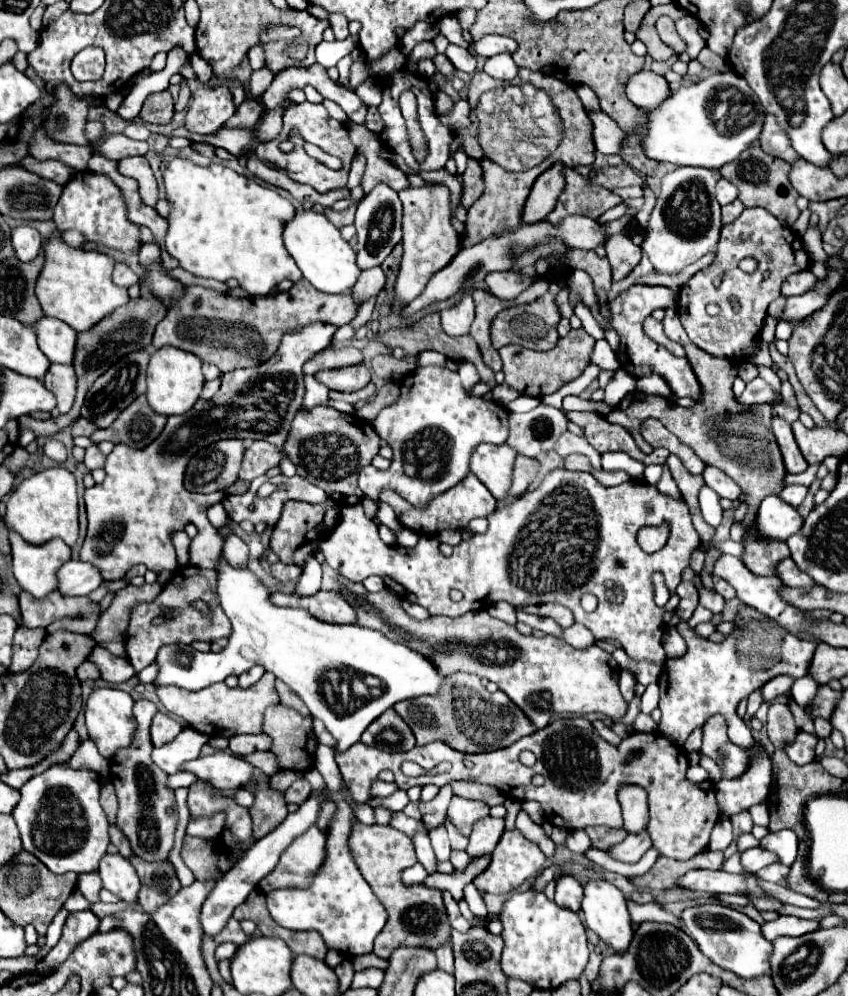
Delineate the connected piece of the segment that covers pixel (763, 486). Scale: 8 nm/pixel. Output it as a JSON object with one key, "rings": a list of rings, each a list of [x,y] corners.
{"rings":[[[675,308],[665,310],[663,326],[665,326],[665,334],[685,348],[687,360],[697,376],[697,382],[701,384],[701,398],[695,402],[695,406],[681,408],[681,406],[669,402],[667,398],[649,396],[649,394],[643,394],[641,390],[633,390],[623,398],[623,402],[613,412],[607,414],[607,420],[611,424],[623,426],[625,430],[631,430],[631,436],[633,436],[635,444],[639,446],[639,450],[643,454],[651,454],[651,446],[643,440],[643,436],[639,434],[639,428],[641,428],[643,420],[659,418],[663,422],[663,426],[669,432],[673,432],[683,444],[687,444],[705,464],[715,466],[715,468],[723,470],[727,476],[731,476],[741,486],[741,490],[745,494],[745,502],[747,502],[747,516],[743,520],[745,552],[743,552],[741,560],[753,574],[773,576],[775,562],[781,562],[783,558],[789,556],[787,544],[781,540],[749,536],[749,530],[753,528],[755,518],[757,518],[759,504],[763,502],[763,498],[767,498],[771,494],[779,494],[785,488],[785,476],[787,476],[779,446],[775,442],[775,436],[771,434],[771,418],[773,418],[771,404],[755,404],[755,406],[739,404],[733,394],[733,368],[737,368],[737,362],[729,360],[729,358],[711,356],[711,354],[699,350],[693,342],[689,342],[687,334],[679,322],[679,316],[675,314]]]}

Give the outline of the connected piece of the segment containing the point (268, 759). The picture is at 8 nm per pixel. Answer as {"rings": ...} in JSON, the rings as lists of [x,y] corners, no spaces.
{"rings":[[[251,752],[251,754],[243,756],[243,760],[245,760],[245,758],[247,758],[247,762],[251,762],[251,766],[259,768],[261,772],[265,772],[265,774],[269,774],[269,776],[273,776],[273,774],[279,772],[277,758],[275,758],[275,754],[271,754],[271,752]]]}

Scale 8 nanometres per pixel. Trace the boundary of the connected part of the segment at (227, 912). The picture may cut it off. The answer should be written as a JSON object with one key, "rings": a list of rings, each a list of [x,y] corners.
{"rings":[[[313,794],[303,806],[299,806],[297,812],[289,814],[281,826],[277,826],[271,834],[267,834],[267,838],[255,842],[255,846],[249,848],[249,850],[243,854],[243,858],[241,858],[229,872],[225,872],[225,874],[221,876],[221,880],[217,880],[215,888],[209,892],[207,900],[205,900],[203,906],[201,906],[201,916],[199,916],[199,920],[201,920],[203,934],[215,936],[215,934],[219,934],[219,932],[225,928],[225,924],[227,924],[227,920],[231,918],[235,906],[239,906],[241,902],[245,902],[247,896],[249,896],[249,892],[255,890],[257,884],[277,866],[279,856],[281,856],[283,850],[291,844],[291,840],[297,838],[299,834],[303,834],[311,824],[317,822],[319,802],[321,802],[321,798],[319,798],[317,794]]]}

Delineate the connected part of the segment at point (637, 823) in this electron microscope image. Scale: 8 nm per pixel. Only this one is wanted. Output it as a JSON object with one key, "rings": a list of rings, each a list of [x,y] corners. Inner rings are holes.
{"rings":[[[621,786],[619,804],[623,808],[623,820],[625,820],[627,832],[639,832],[647,828],[649,808],[647,808],[647,794],[643,788]]]}

